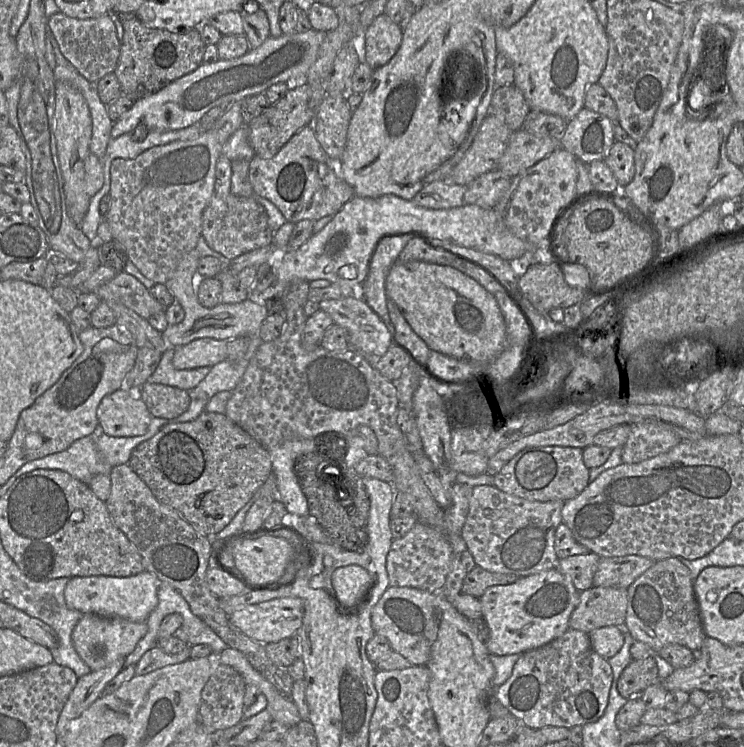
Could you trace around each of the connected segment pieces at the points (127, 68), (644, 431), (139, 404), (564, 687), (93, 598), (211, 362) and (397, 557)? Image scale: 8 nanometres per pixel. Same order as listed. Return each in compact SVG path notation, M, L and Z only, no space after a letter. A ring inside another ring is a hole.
M119 13L118 15L124 34L120 42L120 57L114 73L120 83L122 95L134 100L152 95L173 81L195 71L203 63L206 46L201 39L199 28L192 29L187 33L174 33L145 26L135 13Z
M651 423L630 425L630 434L622 447L622 463L634 464L666 453L681 439L667 426Z
M125 388L105 396L97 409L98 433L113 437L144 435L152 415L137 392Z
M569 628L551 642L520 654L511 676L493 691L496 699L527 727L571 728L596 722L602 717L612 680L608 659L594 650L590 635Z
M150 571L129 577L86 576L72 577L65 588L65 600L69 608L83 614L97 614L146 621L158 605L158 579Z
M201 338L175 347L173 365L176 369L211 368L226 358L227 341Z
M419 521L402 538L393 539L386 569L390 586L442 593L452 562L452 549L444 535Z

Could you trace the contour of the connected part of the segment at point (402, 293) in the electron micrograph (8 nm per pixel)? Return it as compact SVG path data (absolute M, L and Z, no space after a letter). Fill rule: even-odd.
M397 259L386 276L386 295L431 351L460 361L489 363L506 347L506 326L496 299L455 268Z

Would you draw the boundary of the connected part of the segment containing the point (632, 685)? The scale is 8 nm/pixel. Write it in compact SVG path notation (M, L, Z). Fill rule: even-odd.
M657 653L632 660L622 671L617 684L619 693L628 698L641 697L649 685L667 678L675 668Z

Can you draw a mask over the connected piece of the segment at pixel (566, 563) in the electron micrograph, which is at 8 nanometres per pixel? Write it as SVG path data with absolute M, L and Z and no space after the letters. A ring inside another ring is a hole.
M594 552L569 556L558 561L558 570L569 577L579 592L593 587L593 578L601 557Z

